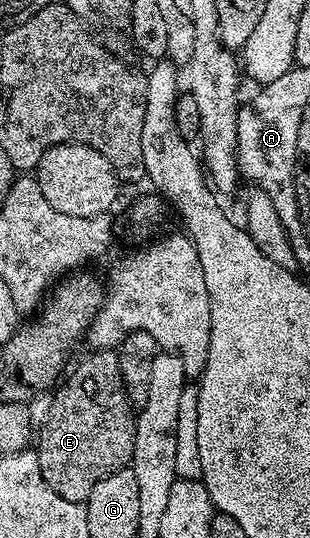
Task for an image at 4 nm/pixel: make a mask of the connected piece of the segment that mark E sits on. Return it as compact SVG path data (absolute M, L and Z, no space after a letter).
M118 351L88 353L75 369L70 369L71 377L69 372L54 389L55 401L48 406L43 425L37 428L37 451L45 482L61 498L78 504L89 498L101 478L130 465L135 445L136 413L121 382Z

